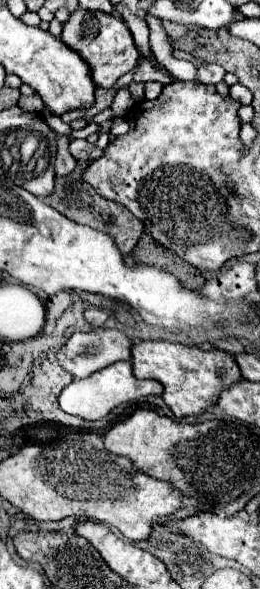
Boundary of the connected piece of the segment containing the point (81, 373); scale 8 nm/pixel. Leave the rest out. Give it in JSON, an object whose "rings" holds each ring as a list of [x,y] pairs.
{"rings":[[[93,329],[89,333],[75,333],[59,351],[59,363],[83,379],[91,373],[117,363],[131,361],[131,339],[119,329]]]}

